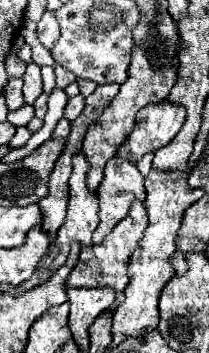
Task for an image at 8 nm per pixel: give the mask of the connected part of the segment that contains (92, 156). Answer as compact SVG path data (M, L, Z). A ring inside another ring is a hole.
M136 45L136 49L132 51L132 63L128 67L128 81L122 83L120 93L112 99L112 103L104 109L104 113L100 115L100 121L96 121L96 125L92 125L82 141L82 153L90 165L88 173L86 173L86 185L90 191L96 191L102 177L104 177L104 165L108 163L108 159L112 159L118 153L118 147L124 145L128 133L134 131L136 127L136 113L142 107L148 105L158 105L162 101L166 101L170 89L176 83L176 73L172 73L172 69L164 69L164 73L156 73L156 69L152 69L152 65L148 65L148 57L144 57L144 49L140 49Z

